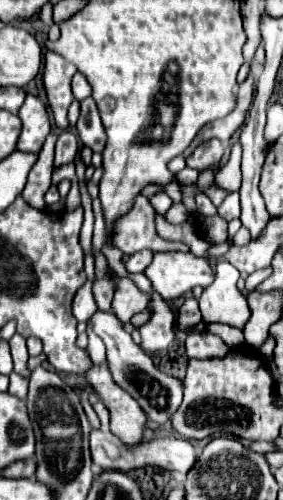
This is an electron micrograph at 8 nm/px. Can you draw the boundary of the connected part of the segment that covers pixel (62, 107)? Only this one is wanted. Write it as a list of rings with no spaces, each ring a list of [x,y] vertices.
[[[48,50],[44,54],[44,68],[42,68],[42,82],[46,90],[46,98],[54,116],[54,124],[60,130],[68,128],[68,106],[74,100],[70,92],[70,80],[76,74],[76,66],[62,58],[60,54]]]

